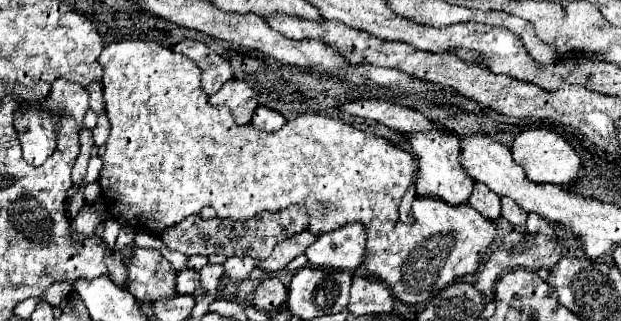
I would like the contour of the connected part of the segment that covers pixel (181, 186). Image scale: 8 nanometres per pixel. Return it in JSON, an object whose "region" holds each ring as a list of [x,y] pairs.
{"region":[[[122,40],[122,42],[114,42],[110,46],[106,46],[98,58],[98,62],[104,66],[104,76],[102,76],[102,92],[104,92],[104,100],[106,100],[106,116],[110,120],[110,136],[106,140],[106,152],[102,156],[102,172],[100,172],[100,188],[102,188],[102,200],[104,200],[104,208],[106,212],[110,212],[112,218],[120,220],[124,226],[134,228],[136,232],[146,232],[152,236],[160,236],[166,228],[182,222],[184,218],[198,214],[204,206],[212,206],[218,214],[218,218],[228,218],[228,220],[250,220],[256,218],[262,212],[280,212],[286,210],[288,206],[306,206],[308,212],[308,232],[312,232],[314,236],[320,236],[324,232],[336,230],[348,222],[360,222],[366,228],[366,252],[364,252],[364,270],[380,280],[386,282],[390,286],[390,292],[396,294],[396,298],[402,304],[418,304],[418,302],[426,302],[430,300],[438,290],[442,290],[444,286],[448,286],[454,278],[466,276],[466,274],[474,274],[480,266],[480,262],[486,258],[490,244],[496,236],[494,230],[494,222],[482,218],[482,214],[478,214],[470,204],[466,206],[450,206],[446,202],[442,202],[440,198],[430,198],[430,196],[416,196],[412,202],[412,220],[402,222],[398,216],[398,208],[400,202],[404,198],[404,194],[410,190],[410,186],[414,186],[416,182],[416,164],[412,154],[408,154],[406,150],[390,144],[388,140],[374,136],[370,132],[362,132],[350,124],[344,124],[340,120],[328,118],[328,116],[318,116],[318,114],[302,114],[294,120],[288,120],[278,132],[260,132],[254,130],[254,126],[246,124],[246,126],[238,126],[234,124],[234,120],[230,118],[230,110],[226,110],[226,106],[212,106],[208,102],[208,94],[200,88],[200,70],[198,66],[182,56],[176,54],[174,50],[158,44],[158,42],[146,42],[146,40]]]}

